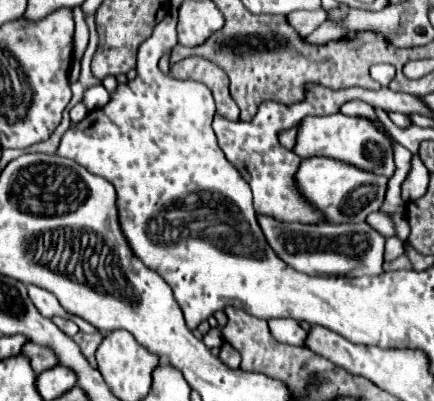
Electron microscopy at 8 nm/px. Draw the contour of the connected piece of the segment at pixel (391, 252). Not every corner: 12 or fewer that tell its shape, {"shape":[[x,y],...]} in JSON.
{"shape":[[396,236],[386,238],[386,262],[404,254],[404,242]]}

